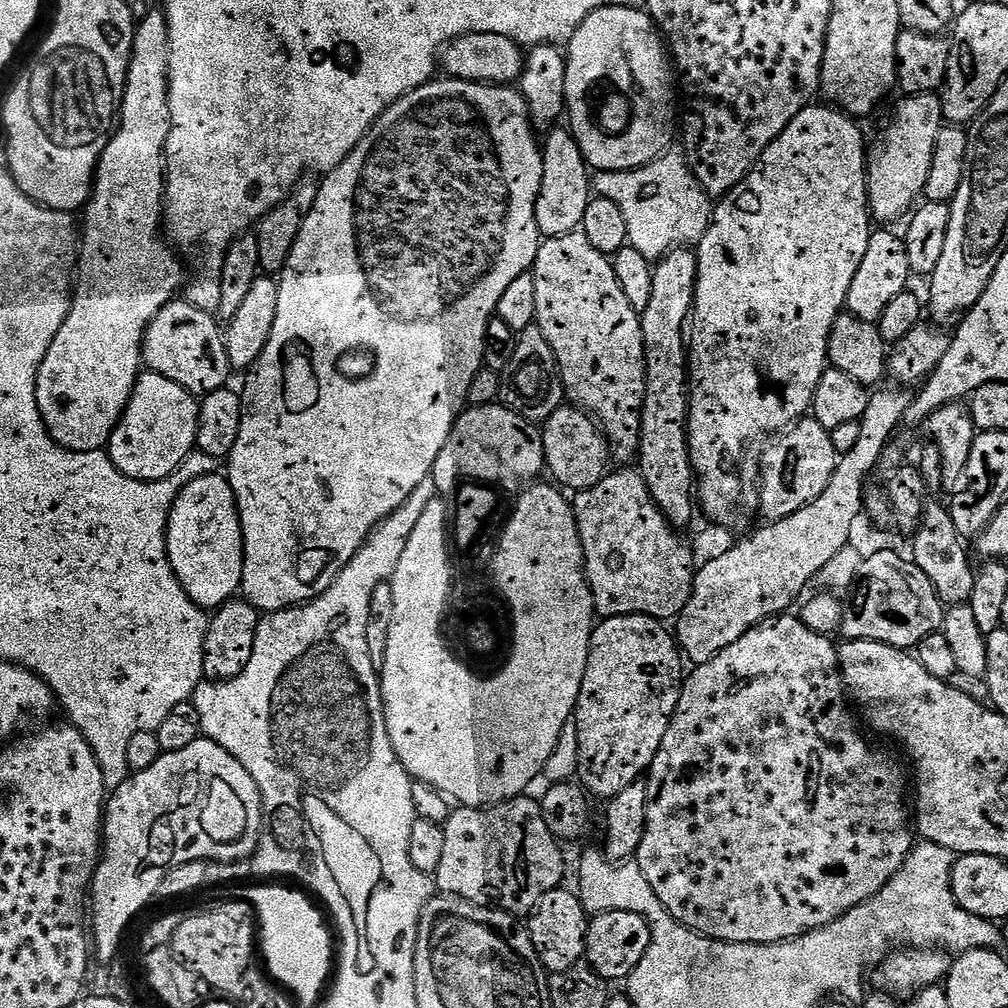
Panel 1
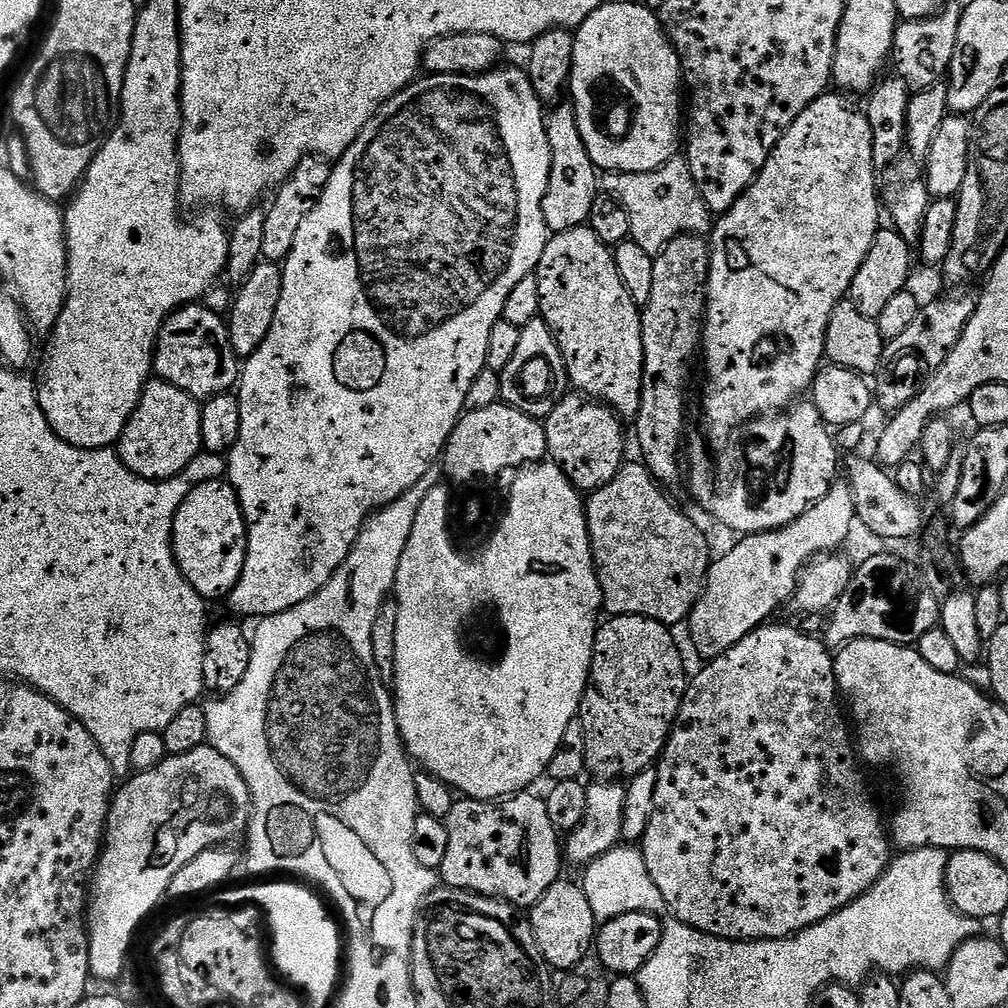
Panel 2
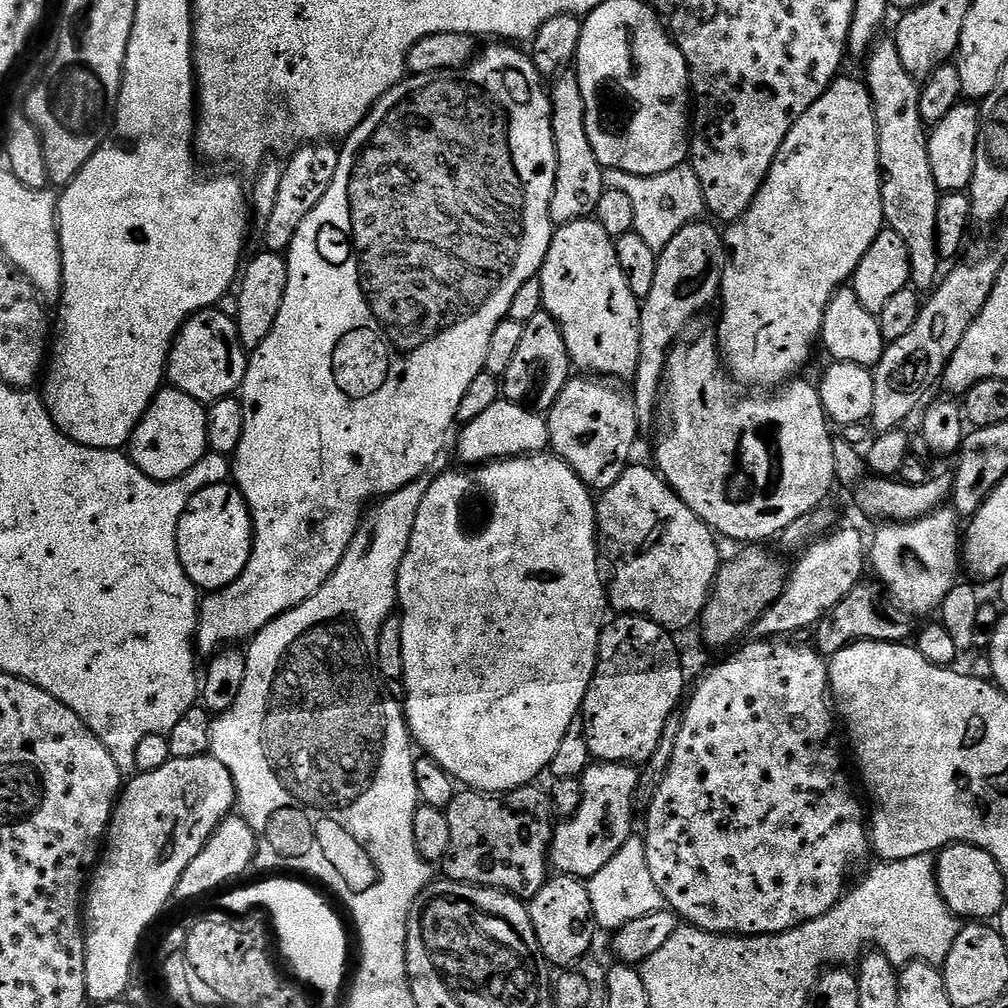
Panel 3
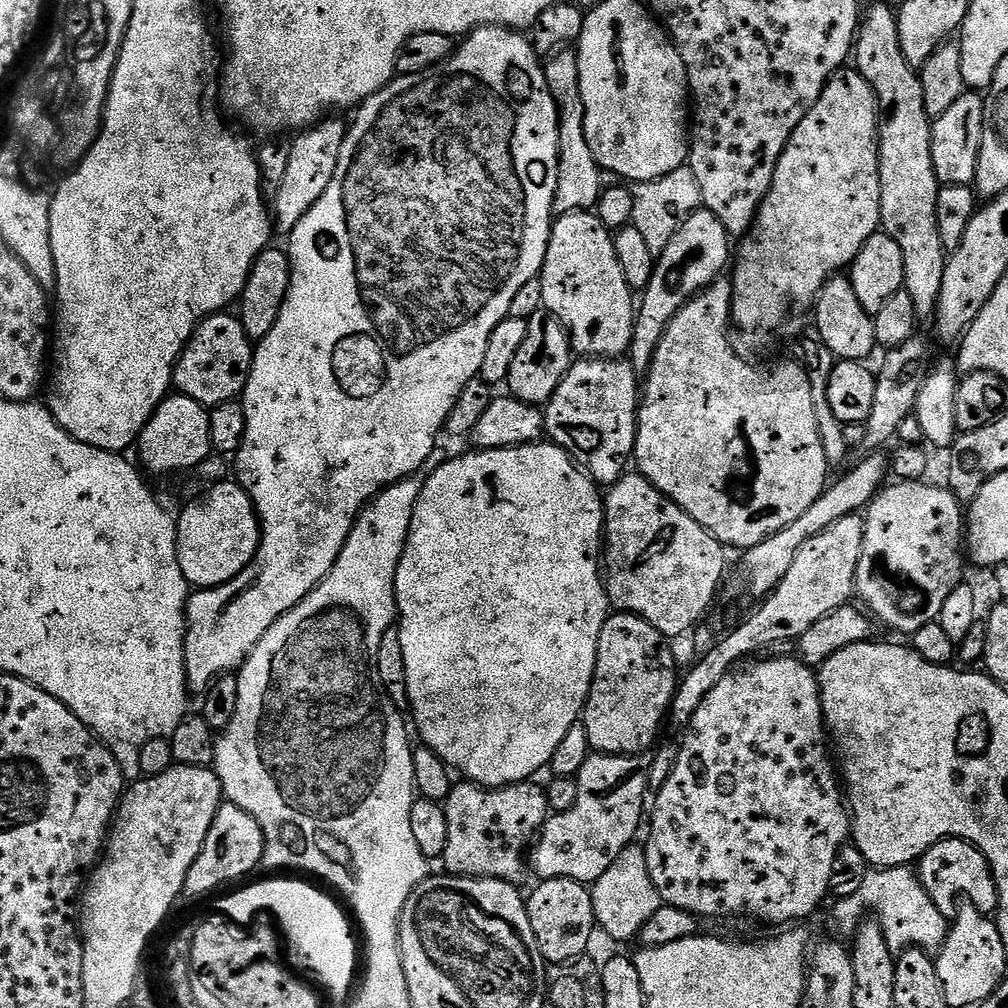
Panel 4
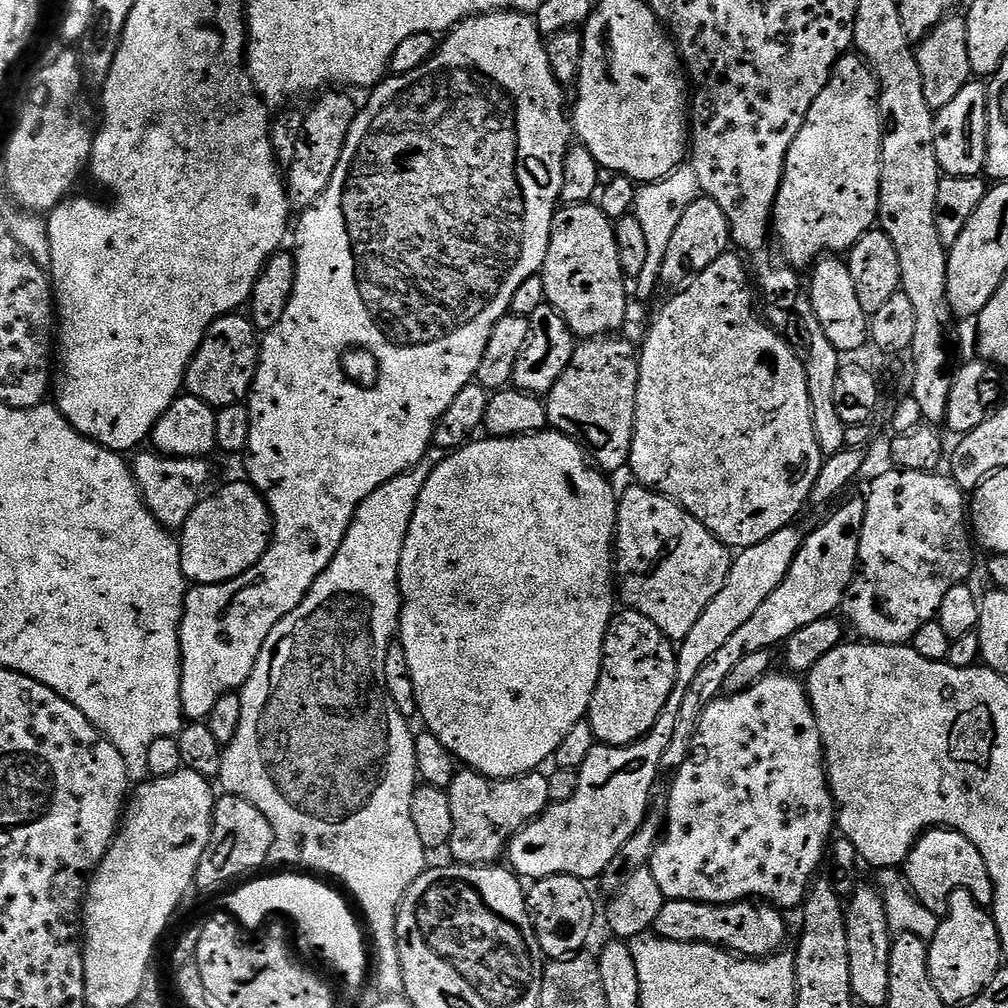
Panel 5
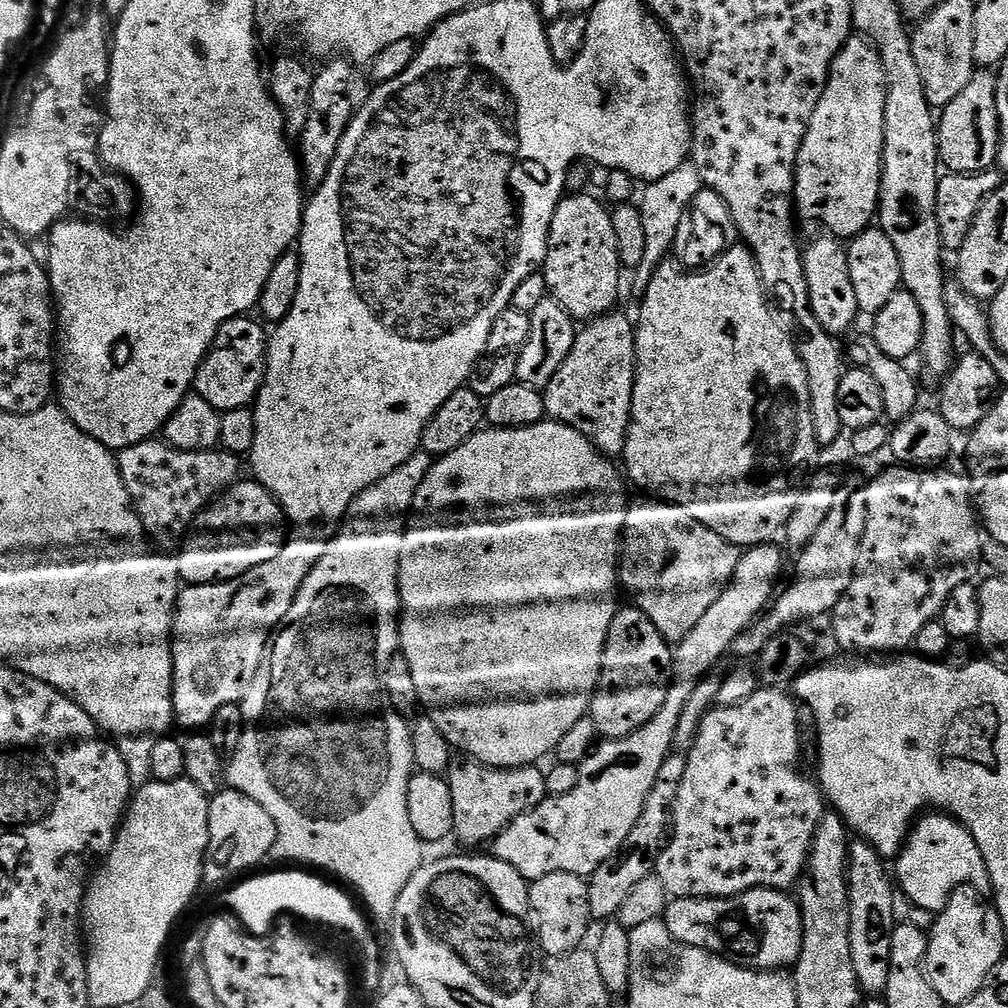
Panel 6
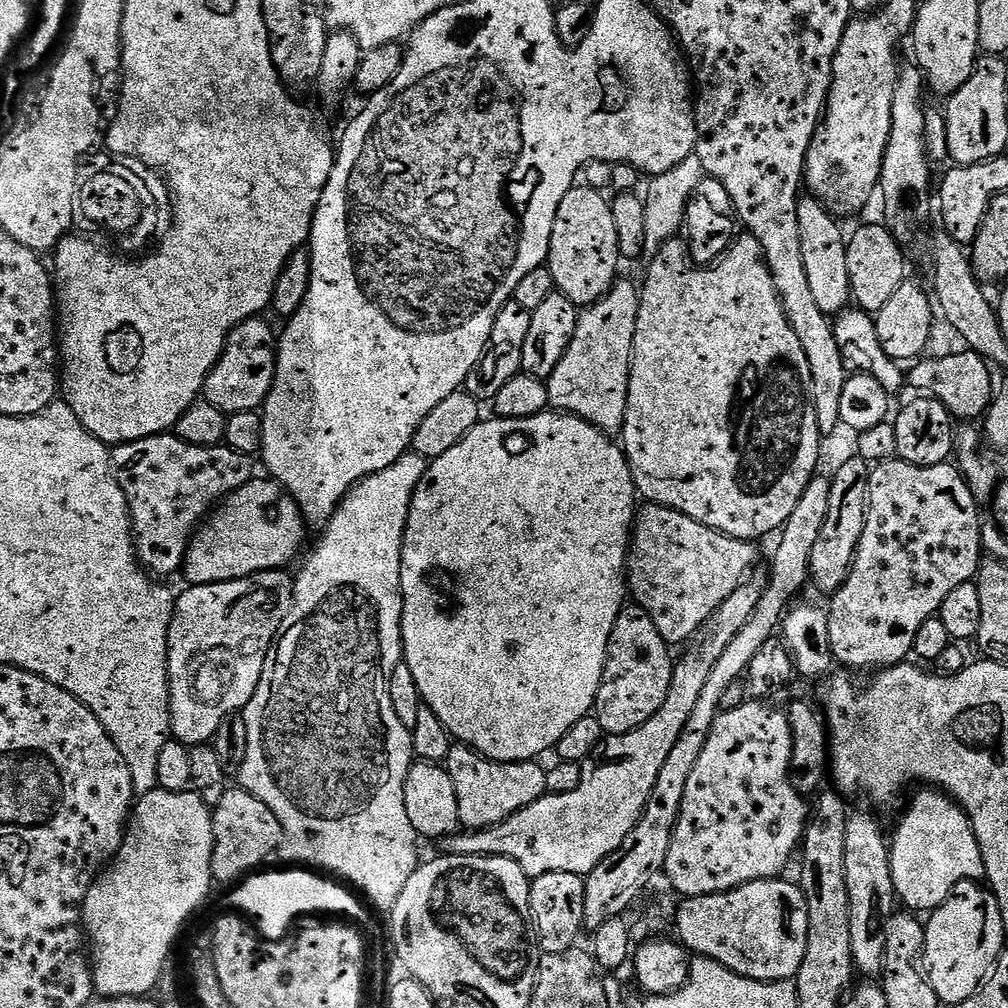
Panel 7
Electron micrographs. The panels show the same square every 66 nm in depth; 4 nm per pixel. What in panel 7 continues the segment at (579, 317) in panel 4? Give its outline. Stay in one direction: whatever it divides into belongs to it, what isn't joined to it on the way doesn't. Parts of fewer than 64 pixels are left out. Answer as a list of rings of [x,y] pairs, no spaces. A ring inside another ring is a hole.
[[[573,186],[562,198],[558,206],[558,214],[552,223],[550,246],[546,266],[556,283],[555,291],[561,292],[570,302],[577,306],[597,304],[611,290],[618,279],[622,257],[618,250],[618,230],[614,230],[614,214],[609,197],[603,196],[596,188],[580,188]]]

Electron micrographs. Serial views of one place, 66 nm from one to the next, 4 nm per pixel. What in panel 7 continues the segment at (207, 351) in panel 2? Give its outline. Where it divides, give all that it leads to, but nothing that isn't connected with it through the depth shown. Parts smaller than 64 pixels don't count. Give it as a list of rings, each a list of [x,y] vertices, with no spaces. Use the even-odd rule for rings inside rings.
[[[253,318],[244,320],[236,325],[228,334],[228,341],[224,343],[222,354],[218,362],[204,383],[203,399],[210,402],[210,406],[218,406],[218,410],[228,416],[238,414],[242,410],[251,412],[263,409],[264,400],[270,394],[270,386],[274,382],[276,373],[276,346],[278,343],[277,333],[272,333],[270,325],[264,321],[264,318]]]

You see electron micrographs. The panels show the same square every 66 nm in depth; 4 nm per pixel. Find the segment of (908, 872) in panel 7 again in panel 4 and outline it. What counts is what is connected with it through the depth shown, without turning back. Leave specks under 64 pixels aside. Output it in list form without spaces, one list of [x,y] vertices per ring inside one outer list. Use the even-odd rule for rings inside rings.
[[[940,840],[930,846],[918,861],[918,875],[934,906],[938,906],[938,910],[942,910],[946,917],[955,917],[962,898],[985,914],[995,913],[999,905],[996,879],[992,876],[986,858],[964,840]]]

